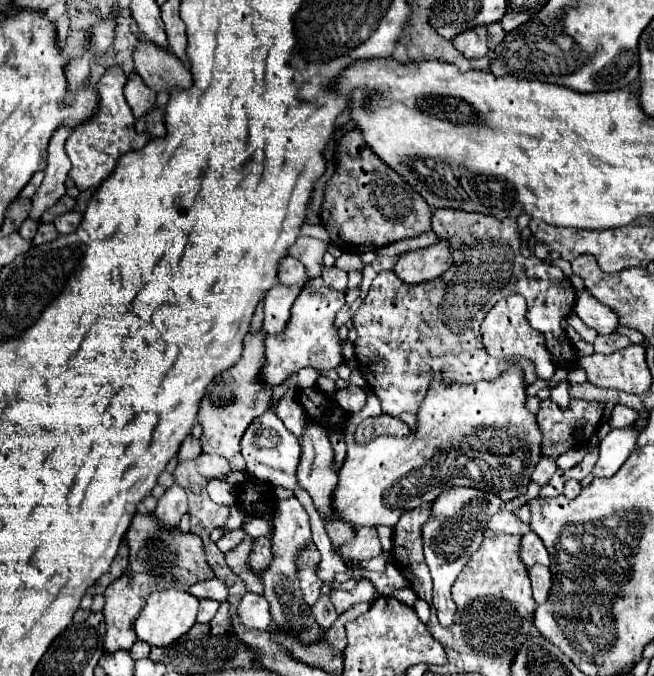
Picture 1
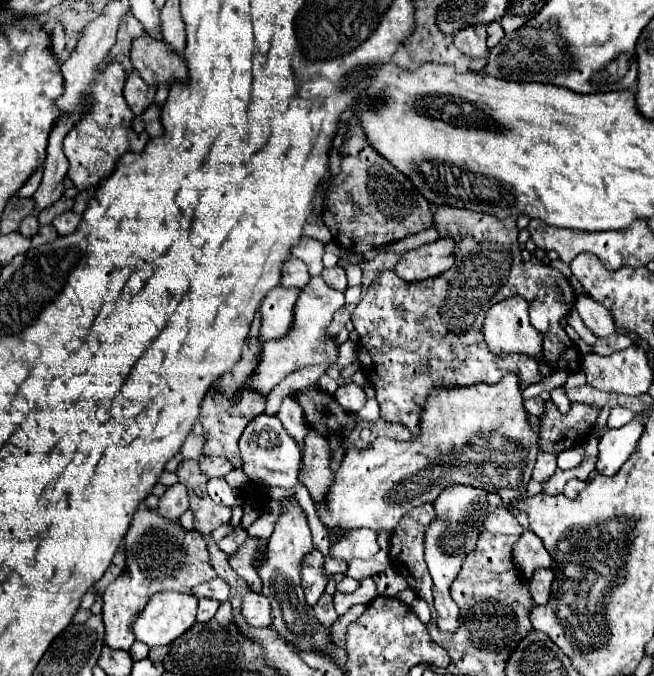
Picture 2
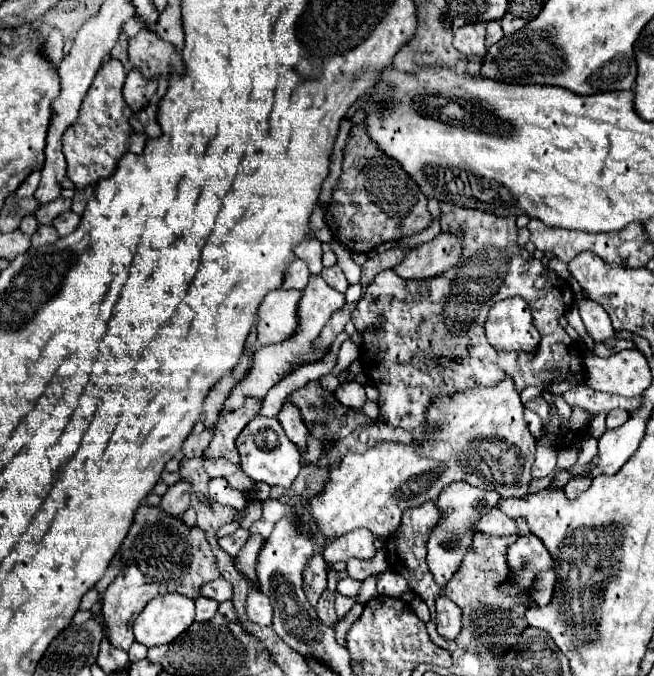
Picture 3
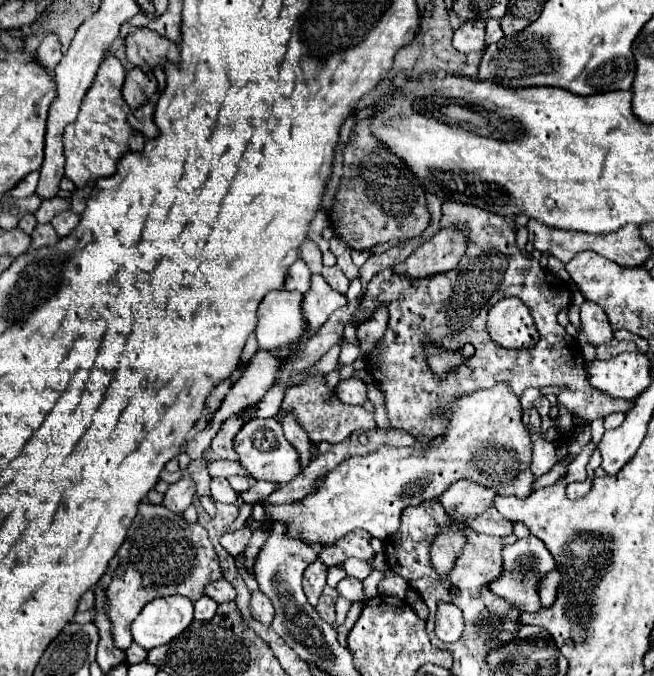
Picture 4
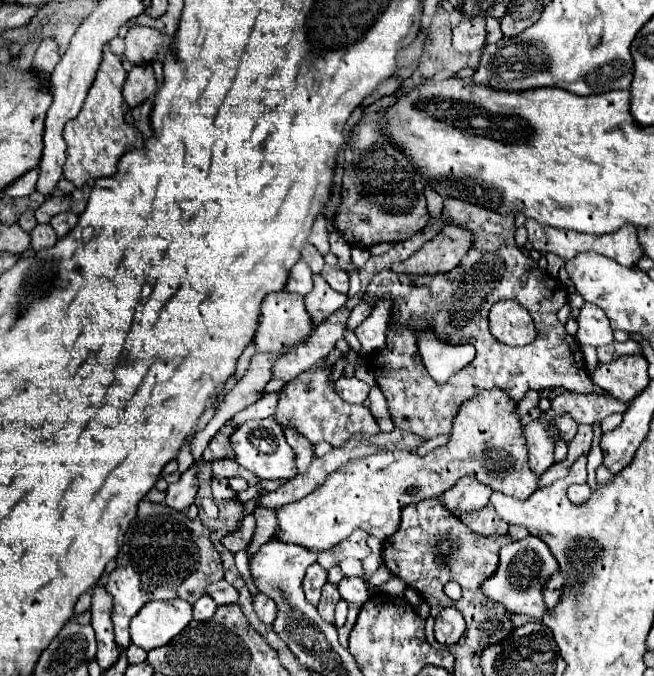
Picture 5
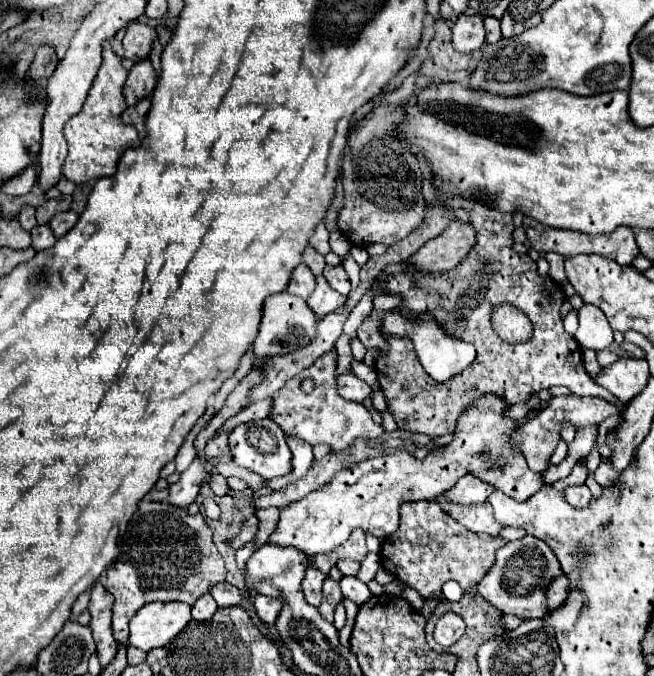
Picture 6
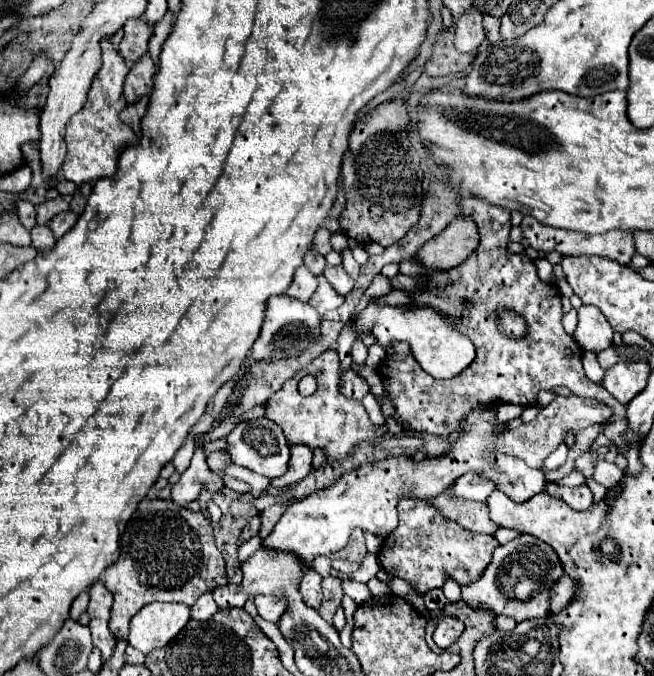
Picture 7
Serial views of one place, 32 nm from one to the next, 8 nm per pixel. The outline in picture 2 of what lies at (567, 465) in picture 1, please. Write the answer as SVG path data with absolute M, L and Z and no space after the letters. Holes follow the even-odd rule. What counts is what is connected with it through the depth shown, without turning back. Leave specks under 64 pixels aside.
M582 446L565 450L557 455L557 467L568 470L580 464L583 460L584 449Z

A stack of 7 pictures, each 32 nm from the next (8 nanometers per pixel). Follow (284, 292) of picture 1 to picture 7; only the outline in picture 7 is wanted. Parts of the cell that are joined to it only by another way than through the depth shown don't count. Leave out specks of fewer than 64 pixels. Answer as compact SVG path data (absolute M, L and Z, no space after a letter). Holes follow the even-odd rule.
M272 296L268 300L266 318L264 318L260 336L252 346L250 358L254 362L276 362L282 358L300 356L304 348L318 342L318 326L320 326L318 312L310 304L304 304L290 296Z

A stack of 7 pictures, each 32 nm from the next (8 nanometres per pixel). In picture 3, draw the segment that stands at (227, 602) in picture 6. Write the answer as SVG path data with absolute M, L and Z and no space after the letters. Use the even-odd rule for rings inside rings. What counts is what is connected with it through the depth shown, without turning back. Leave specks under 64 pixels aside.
M218 578L218 580L212 580L202 586L202 596L212 598L216 602L224 602L224 600L232 598L232 590L224 578Z

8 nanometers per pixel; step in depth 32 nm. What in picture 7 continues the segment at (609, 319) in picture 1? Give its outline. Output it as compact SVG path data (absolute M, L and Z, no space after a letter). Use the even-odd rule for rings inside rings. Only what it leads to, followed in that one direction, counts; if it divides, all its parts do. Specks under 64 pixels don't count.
M582 306L578 310L578 326L574 340L588 352L602 352L612 346L612 328L606 316L594 306Z

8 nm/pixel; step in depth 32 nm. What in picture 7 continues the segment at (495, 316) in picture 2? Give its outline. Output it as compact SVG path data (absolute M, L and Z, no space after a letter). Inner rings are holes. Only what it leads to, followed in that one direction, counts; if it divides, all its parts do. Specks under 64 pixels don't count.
M500 312L500 330L502 330L506 336L522 338L522 334L526 332L526 322L524 322L522 318L518 318L518 314Z

